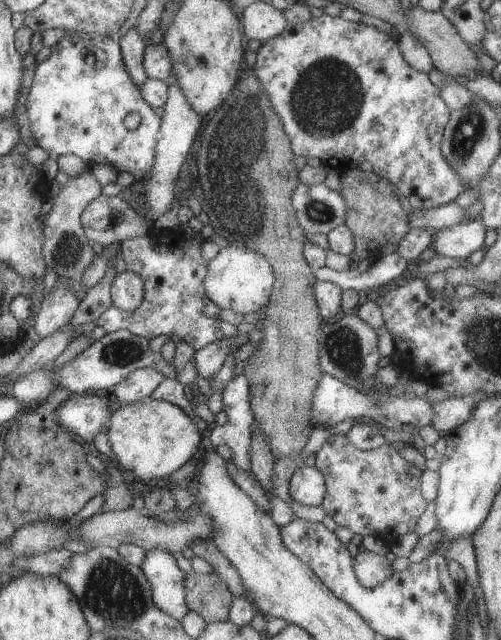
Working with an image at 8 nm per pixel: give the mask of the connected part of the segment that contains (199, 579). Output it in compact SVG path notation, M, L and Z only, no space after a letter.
M187 572L185 591L187 607L201 615L208 624L230 619L234 595L217 574Z

